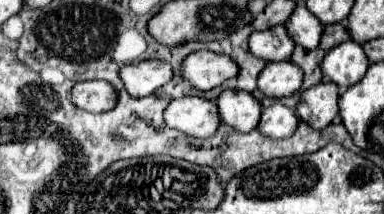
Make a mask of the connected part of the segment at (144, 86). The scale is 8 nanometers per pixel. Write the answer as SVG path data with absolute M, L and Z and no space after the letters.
M143 60L121 68L121 78L125 82L125 90L131 96L141 98L151 96L157 88L165 86L173 78L173 68L163 60Z

